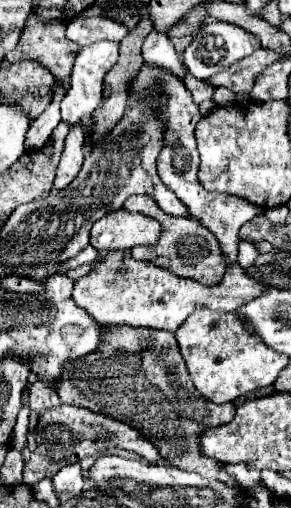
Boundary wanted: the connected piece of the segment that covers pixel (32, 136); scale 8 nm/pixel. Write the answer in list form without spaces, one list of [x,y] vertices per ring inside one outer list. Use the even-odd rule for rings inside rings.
[[[56,80],[56,86],[54,86],[54,96],[52,96],[52,104],[50,108],[46,108],[36,120],[32,120],[30,124],[30,130],[28,130],[28,136],[26,136],[26,148],[28,150],[38,150],[44,146],[44,142],[48,140],[48,136],[52,134],[52,130],[58,126],[58,122],[62,120],[60,118],[60,100],[64,98],[64,82]]]

